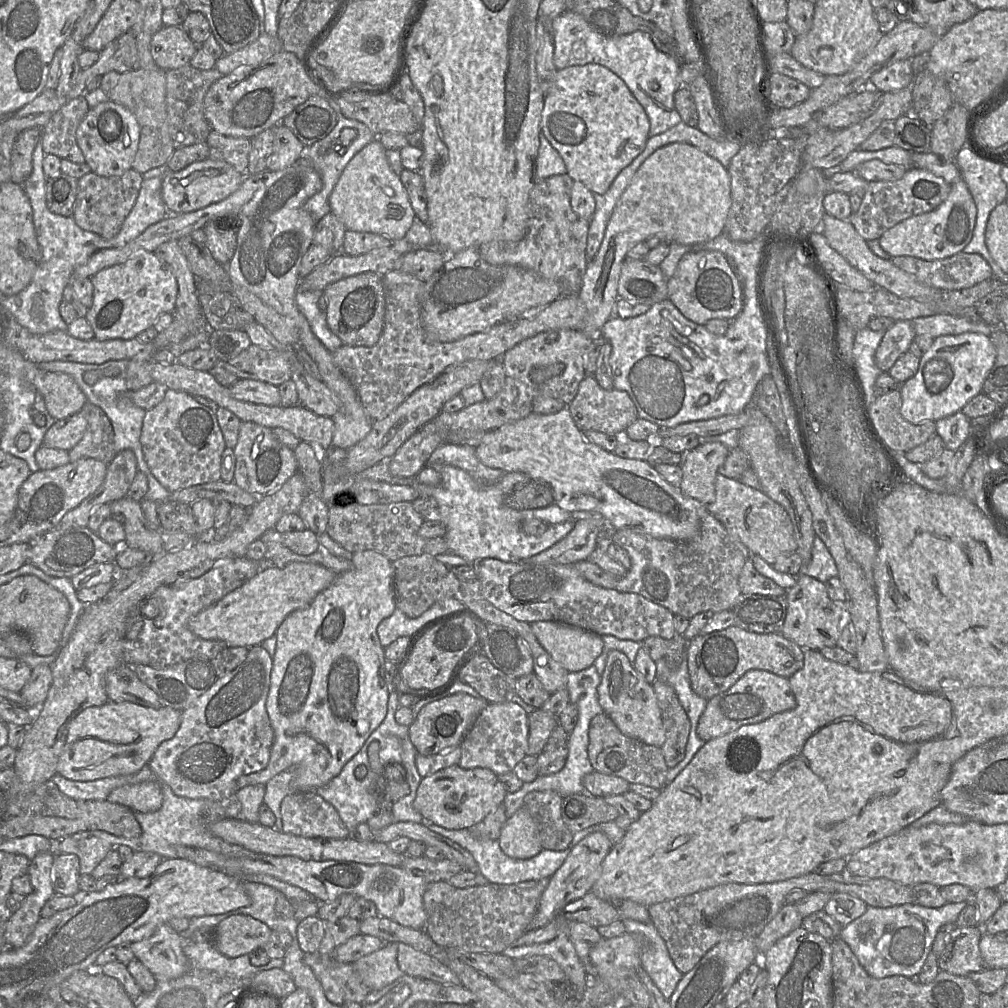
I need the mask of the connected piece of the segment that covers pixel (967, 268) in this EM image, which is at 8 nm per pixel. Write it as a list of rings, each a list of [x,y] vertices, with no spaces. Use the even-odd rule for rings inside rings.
[[[961,251],[937,260],[912,256],[895,256],[890,260],[898,268],[914,275],[920,282],[940,290],[962,290],[993,278],[991,266],[977,253]]]

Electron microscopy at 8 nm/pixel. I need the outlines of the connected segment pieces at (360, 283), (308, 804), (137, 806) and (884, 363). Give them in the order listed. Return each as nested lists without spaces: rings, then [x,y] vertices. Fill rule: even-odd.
[[[364,272],[328,285],[323,295],[327,299],[324,311],[329,329],[349,346],[371,347],[377,343],[384,328],[386,312],[383,276]]]
[[[294,791],[286,795],[280,812],[285,833],[322,839],[350,836],[335,807],[316,791]]]
[[[153,781],[123,785],[115,788],[107,797],[109,802],[127,806],[133,812],[148,813],[158,810],[163,802],[161,787]]]
[[[897,321],[886,331],[875,354],[875,362],[883,373],[888,373],[896,361],[909,351],[915,337],[912,321]]]

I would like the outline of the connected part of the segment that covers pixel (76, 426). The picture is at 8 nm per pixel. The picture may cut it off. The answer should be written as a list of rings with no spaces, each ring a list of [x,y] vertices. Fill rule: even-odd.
[[[81,411],[56,420],[45,433],[43,445],[69,451],[83,438],[87,426],[87,419]]]

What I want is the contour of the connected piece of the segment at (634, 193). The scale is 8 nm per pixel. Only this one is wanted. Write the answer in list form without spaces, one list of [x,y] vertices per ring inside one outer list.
[[[671,143],[652,153],[620,197],[601,246],[587,265],[578,295],[587,315],[579,330],[595,337],[614,315],[622,266],[634,245],[652,236],[681,245],[710,241],[723,233],[730,207],[730,177],[718,160],[686,143]]]

